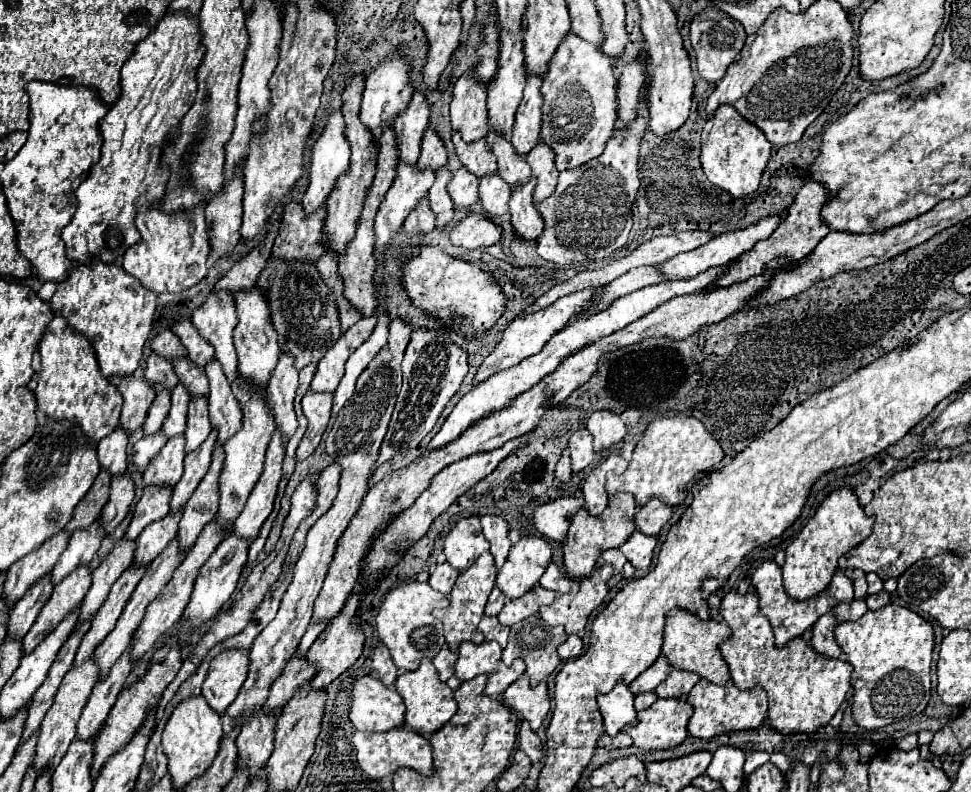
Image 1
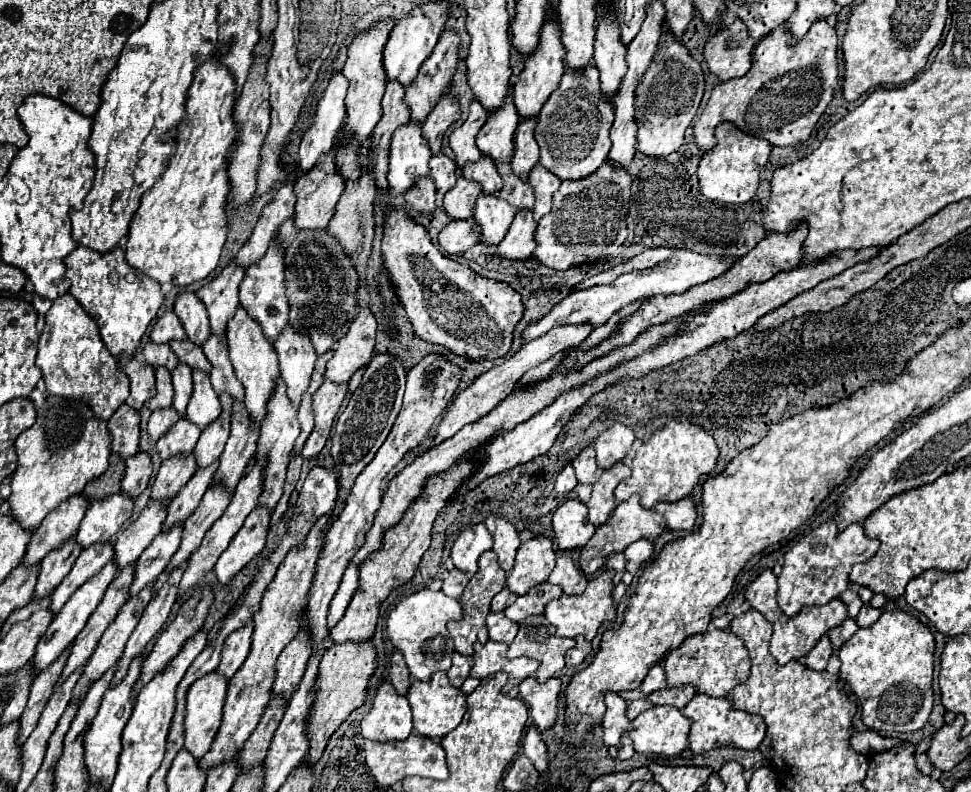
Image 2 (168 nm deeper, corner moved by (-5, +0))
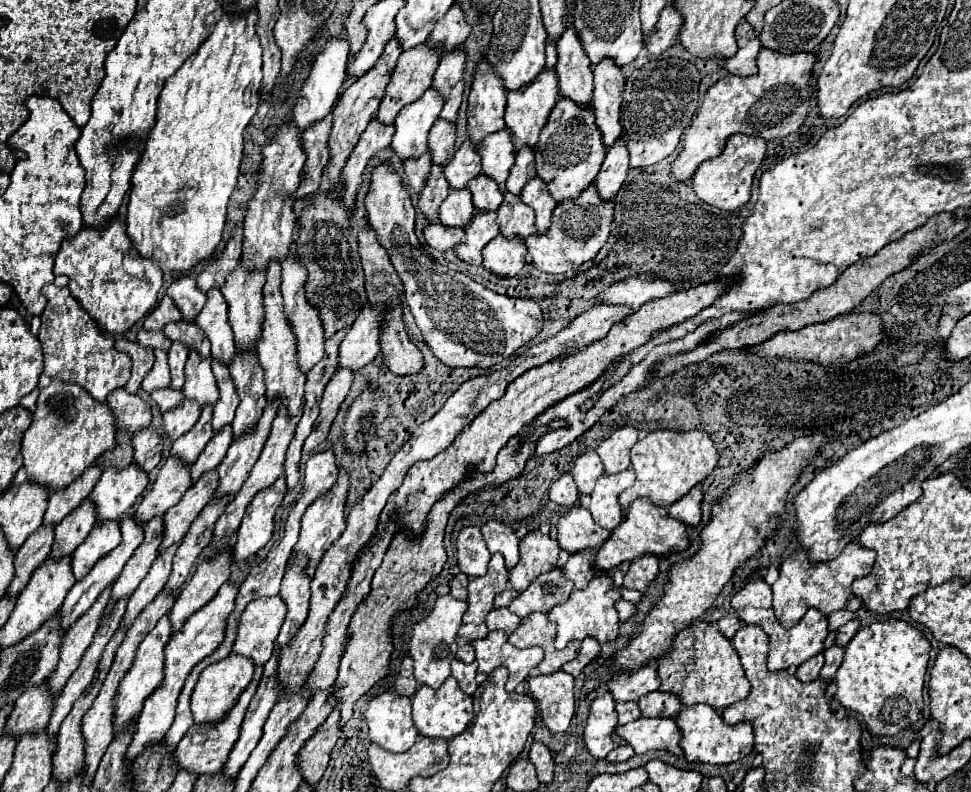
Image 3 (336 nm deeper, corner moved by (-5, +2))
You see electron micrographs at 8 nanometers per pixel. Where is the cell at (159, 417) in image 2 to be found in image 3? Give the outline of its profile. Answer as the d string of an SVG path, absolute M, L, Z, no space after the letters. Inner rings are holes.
M166 387L166 389L154 391L152 399L158 403L158 407L160 407L162 411L166 411L166 409L172 409L174 405L182 403L182 401L184 401L184 393L182 393L182 391L176 391L176 389L172 389L172 387Z

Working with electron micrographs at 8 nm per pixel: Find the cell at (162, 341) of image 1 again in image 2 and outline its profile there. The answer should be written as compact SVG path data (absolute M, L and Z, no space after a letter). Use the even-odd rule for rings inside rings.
M166 311L154 325L150 339L154 343L170 343L170 341L186 341L186 333L182 329L180 319L174 315L174 311Z

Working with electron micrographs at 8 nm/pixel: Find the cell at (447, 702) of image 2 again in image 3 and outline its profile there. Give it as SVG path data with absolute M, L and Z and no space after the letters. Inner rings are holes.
M448 677L440 689L430 689L430 687L422 685L414 693L412 705L414 705L414 725L422 737L452 739L456 735L460 735L474 717L472 697L462 693L462 689L458 689L458 683L454 681L454 677Z

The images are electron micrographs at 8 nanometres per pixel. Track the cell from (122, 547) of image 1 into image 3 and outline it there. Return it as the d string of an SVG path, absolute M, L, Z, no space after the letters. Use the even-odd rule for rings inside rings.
M170 455L166 459L166 463L160 467L154 485L144 495L144 499L136 511L136 517L142 523L146 523L146 521L150 521L150 517L164 515L166 509L174 507L182 499L182 495L190 489L190 485L192 485L190 465L186 465L178 457Z

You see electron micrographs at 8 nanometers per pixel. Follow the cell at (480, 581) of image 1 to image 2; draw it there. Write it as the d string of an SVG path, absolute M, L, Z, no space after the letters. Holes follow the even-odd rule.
M486 551L486 553L478 559L478 571L476 571L476 575L470 579L470 583L466 585L466 589L464 589L464 593L462 593L462 597L460 597L460 605L462 605L462 611L464 611L462 619L448 623L448 633L450 633L450 637L452 637L452 641L454 641L454 647L456 647L458 653L472 655L472 653L474 653L472 645L474 645L476 641L480 641L480 643L486 643L486 641L488 641L488 631L486 631L484 621L486 621L486 615L490 613L490 601L492 601L492 597L494 597L498 591L504 589L504 585L506 585L504 581L506 581L506 573L504 573L502 567L498 565L494 551Z

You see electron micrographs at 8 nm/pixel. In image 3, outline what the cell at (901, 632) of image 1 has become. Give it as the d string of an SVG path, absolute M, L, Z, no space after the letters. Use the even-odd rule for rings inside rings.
M888 619L862 627L846 645L844 661L836 673L834 699L844 709L860 713L872 735L896 735L918 721L922 713L928 653L930 643L926 637L906 621Z

